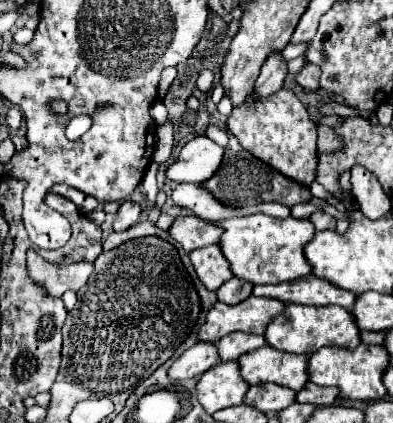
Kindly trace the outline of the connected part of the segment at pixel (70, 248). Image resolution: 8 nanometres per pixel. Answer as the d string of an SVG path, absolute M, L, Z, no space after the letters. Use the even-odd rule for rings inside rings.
M47 194L45 204L57 212L61 212L73 226L73 236L71 240L59 248L59 250L37 250L39 256L43 256L47 262L57 262L57 264L73 264L79 260L89 260L93 262L97 254L103 250L101 248L101 228L93 224L85 214L77 210L77 206L59 196L59 194Z

